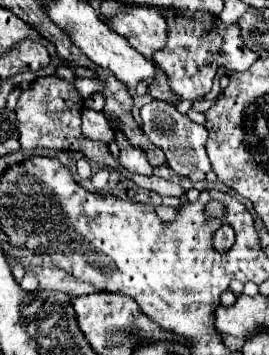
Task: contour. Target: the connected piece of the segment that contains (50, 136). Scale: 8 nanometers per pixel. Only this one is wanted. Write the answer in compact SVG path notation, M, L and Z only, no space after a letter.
M46 76L46 78L38 78L32 82L32 86L28 90L22 92L16 104L16 116L18 120L18 132L20 132L20 146L26 152L32 152L36 148L46 148L46 150L74 150L74 152L82 152L88 160L110 168L110 170L118 170L122 174L126 174L128 180L132 180L136 186L156 192L160 196L176 196L182 198L186 194L186 190L180 184L168 182L164 178L158 176L140 176L140 174L132 174L125 168L120 166L118 160L112 158L112 154L108 152L108 146L104 146L102 142L92 142L88 138L84 138L82 130L80 130L80 112L84 108L84 98L78 94L78 90L74 88L72 82L68 80L60 80L56 76Z

